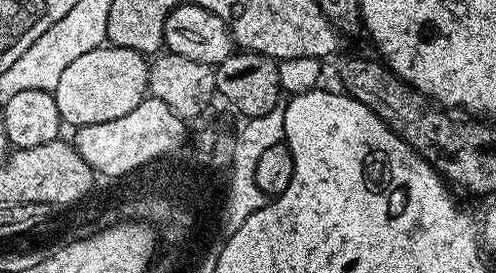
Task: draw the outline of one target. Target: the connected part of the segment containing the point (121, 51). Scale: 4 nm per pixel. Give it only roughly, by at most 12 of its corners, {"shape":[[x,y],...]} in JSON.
{"shape":[[107,45],[60,74],[71,128],[110,122],[147,97],[149,61]]}

